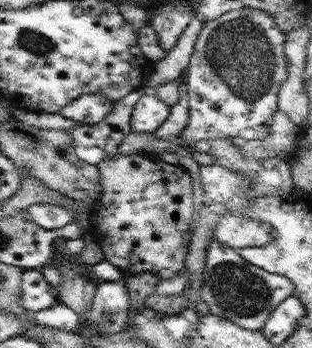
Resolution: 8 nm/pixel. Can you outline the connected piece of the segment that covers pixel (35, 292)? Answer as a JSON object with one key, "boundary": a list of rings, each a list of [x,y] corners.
{"boundary":[[[24,269],[19,305],[31,312],[49,309],[61,302],[58,292],[59,287],[51,286],[41,269]]]}

